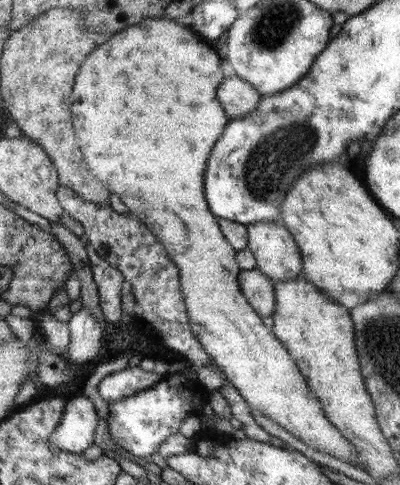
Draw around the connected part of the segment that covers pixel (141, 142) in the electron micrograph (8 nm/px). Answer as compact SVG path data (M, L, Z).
M166 17L148 18L140 21L138 24L126 27L120 32L114 33L104 44L98 45L92 54L88 54L88 58L84 60L84 64L80 66L80 72L76 76L76 84L72 88L72 123L76 128L76 136L80 140L81 151L86 166L94 173L94 176L102 181L107 189L120 197L120 200L130 209L130 214L133 214L137 219L140 219L151 230L151 233L156 237L156 240L166 249L167 256L172 259L172 262L179 270L179 285L184 297L184 302L188 311L189 323L196 338L204 347L204 350L210 355L216 366L225 374L227 381L232 384L242 398L249 404L251 409L256 409L262 415L266 415L272 422L283 427L284 430L290 432L294 437L298 438L304 445L312 447L312 449L328 454L333 458L350 463L356 467L360 467L356 460L356 450L354 446L344 439L342 434L336 430L336 426L332 426L332 422L326 418L326 414L322 410L321 402L316 398L313 390L309 388L304 375L300 372L296 361L293 360L289 350L276 338L273 331L262 323L261 316L254 310L253 306L247 301L244 293L240 290L238 284L238 275L241 271L239 264L236 262L235 248L228 242L228 239L220 230L217 217L209 210L207 198L204 192L204 173L210 153L214 148L215 142L224 132L225 126L228 124L229 116L224 112L220 101L217 99L217 87L225 80L224 74L220 69L220 54L216 54L214 45L207 43L199 34L194 32L187 23L187 20L174 20Z

